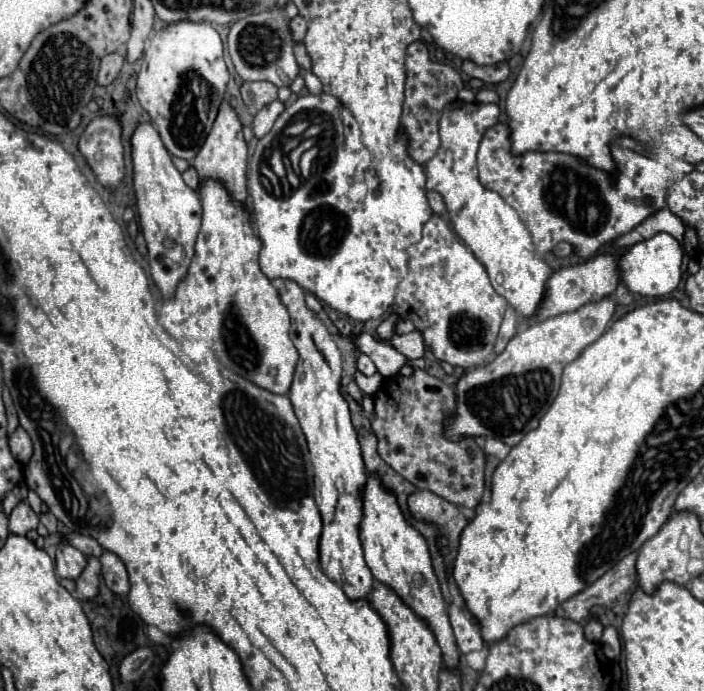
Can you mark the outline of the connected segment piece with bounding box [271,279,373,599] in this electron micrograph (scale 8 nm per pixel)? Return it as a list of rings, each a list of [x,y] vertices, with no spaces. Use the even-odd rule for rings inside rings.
[[[273,279],[271,283],[279,291],[281,303],[291,315],[289,335],[299,351],[289,399],[307,437],[313,463],[313,497],[323,517],[323,535],[319,543],[321,569],[331,581],[337,583],[339,579],[339,585],[349,599],[365,599],[373,585],[373,575],[365,565],[359,541],[359,521],[363,515],[359,491],[367,481],[367,471],[361,459],[357,433],[351,425],[349,403],[341,395],[341,351],[325,323],[307,307],[305,293],[295,281]]]

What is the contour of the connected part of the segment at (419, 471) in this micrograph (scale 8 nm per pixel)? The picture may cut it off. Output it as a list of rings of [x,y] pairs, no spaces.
[[[413,369],[413,375],[393,375],[383,379],[381,389],[373,395],[375,411],[371,429],[379,439],[379,455],[381,459],[391,465],[401,477],[413,483],[417,489],[427,489],[445,501],[457,507],[475,509],[481,503],[481,495],[485,489],[485,453],[477,445],[475,439],[463,439],[459,443],[447,441],[443,437],[443,417],[455,407],[455,391],[445,381],[429,375],[425,369]]]

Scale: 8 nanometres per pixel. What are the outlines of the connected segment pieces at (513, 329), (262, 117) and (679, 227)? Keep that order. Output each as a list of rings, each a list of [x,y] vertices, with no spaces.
[[[507,307],[507,313],[503,317],[501,331],[499,331],[499,337],[497,337],[497,343],[495,343],[495,351],[497,353],[501,353],[505,349],[505,345],[509,343],[509,339],[517,333],[517,321],[519,321],[519,315],[515,313],[515,309]]]
[[[271,101],[269,105],[265,105],[257,115],[255,115],[255,121],[253,121],[253,133],[257,135],[257,139],[261,139],[263,135],[267,135],[275,123],[275,119],[285,111],[285,105],[281,101]]]
[[[667,207],[657,211],[655,215],[647,217],[641,225],[637,225],[631,233],[625,233],[623,237],[619,237],[615,241],[615,247],[631,247],[631,243],[639,243],[639,239],[649,239],[651,235],[659,233],[659,231],[667,231],[669,235],[673,235],[675,239],[679,239],[679,243],[683,245],[683,233],[685,233],[685,225],[683,221],[671,213]]]

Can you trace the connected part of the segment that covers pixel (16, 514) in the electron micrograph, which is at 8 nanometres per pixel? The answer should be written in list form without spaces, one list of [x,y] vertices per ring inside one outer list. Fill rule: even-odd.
[[[21,501],[19,505],[15,505],[9,515],[9,531],[17,535],[25,535],[29,529],[37,529],[37,523],[39,519],[27,501]]]

